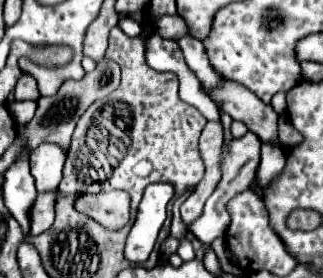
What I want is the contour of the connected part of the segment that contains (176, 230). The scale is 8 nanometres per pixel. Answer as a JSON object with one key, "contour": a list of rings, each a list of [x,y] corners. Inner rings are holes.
{"contour":[[[189,188],[182,194],[182,196],[179,196],[178,198],[175,199],[174,204],[173,204],[173,219],[172,219],[172,224],[170,228],[170,234],[173,235],[174,237],[178,238],[179,240],[182,240],[186,237],[187,234],[187,227],[181,220],[180,216],[180,205],[194,192],[194,188]]]}

